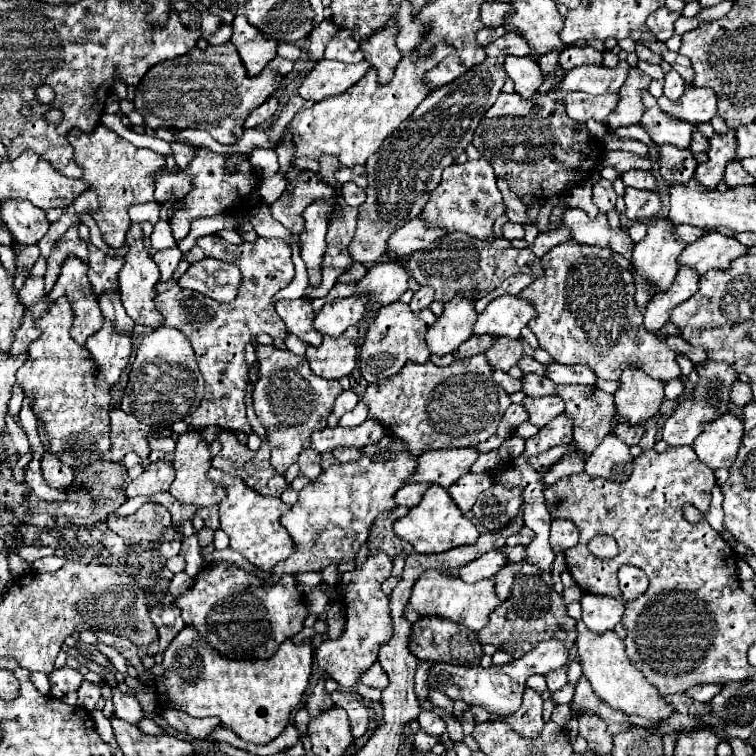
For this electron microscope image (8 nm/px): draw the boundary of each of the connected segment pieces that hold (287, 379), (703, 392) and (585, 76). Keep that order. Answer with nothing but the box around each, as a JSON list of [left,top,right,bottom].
[[253,345,343,473],[661,363,737,447],[561,61,631,95]]

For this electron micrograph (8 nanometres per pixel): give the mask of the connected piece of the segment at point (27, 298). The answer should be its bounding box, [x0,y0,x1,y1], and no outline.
[19,277,49,319]

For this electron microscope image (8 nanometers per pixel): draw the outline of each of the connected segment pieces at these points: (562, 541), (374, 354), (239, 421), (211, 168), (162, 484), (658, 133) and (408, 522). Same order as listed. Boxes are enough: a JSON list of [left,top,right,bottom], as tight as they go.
[[549,519,579,553],[359,301,437,383],[155,235,295,433],[169,147,261,241],[127,461,175,497],[639,91,695,149],[393,485,479,553]]

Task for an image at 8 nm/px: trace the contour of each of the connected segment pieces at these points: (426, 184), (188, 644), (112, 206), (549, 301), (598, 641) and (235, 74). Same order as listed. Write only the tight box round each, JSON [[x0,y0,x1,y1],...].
[[349,31,533,261],[155,627,313,745],[67,125,165,249],[519,241,681,383],[577,621,673,721],[135,43,281,143]]

